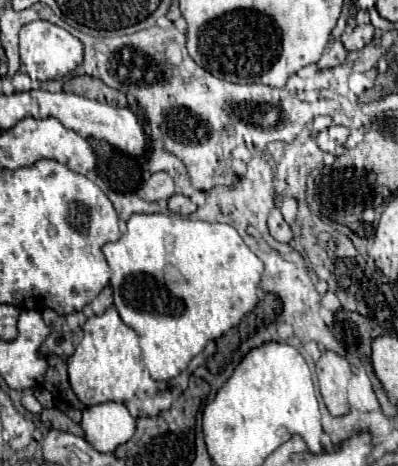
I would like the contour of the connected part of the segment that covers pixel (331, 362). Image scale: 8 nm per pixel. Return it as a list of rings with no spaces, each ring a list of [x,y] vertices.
[[[322,353],[322,357],[316,363],[318,373],[318,385],[322,399],[330,411],[330,415],[340,417],[350,411],[348,399],[346,399],[346,387],[352,377],[350,363],[344,357],[338,357],[336,353]]]

